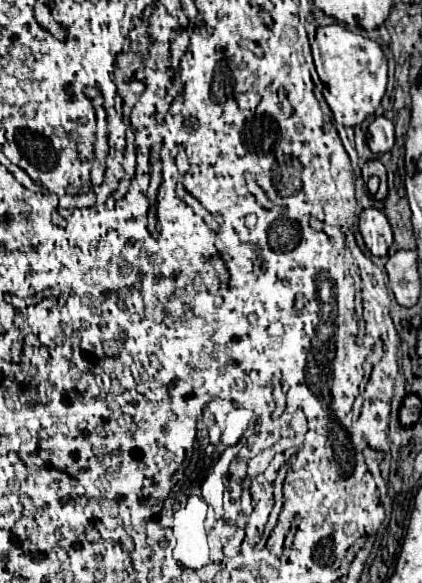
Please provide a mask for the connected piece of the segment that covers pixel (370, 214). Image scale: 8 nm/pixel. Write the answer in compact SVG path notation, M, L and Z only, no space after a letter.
M363 209L361 217L359 217L359 231L363 235L363 241L367 245L367 249L375 255L375 257L385 257L389 247L393 245L393 233L391 233L391 225L387 221L387 217L375 209Z

